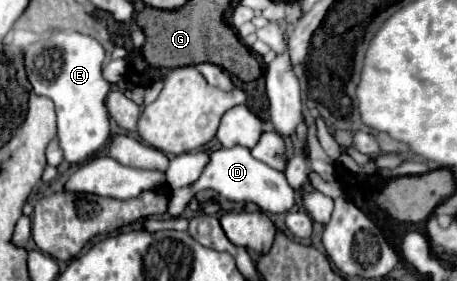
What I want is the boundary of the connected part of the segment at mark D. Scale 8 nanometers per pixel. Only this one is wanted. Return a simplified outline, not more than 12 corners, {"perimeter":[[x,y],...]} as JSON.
{"perimeter":[[247,147],[209,153],[195,183],[173,189],[178,217],[205,189],[231,203],[287,213],[295,191]]}

